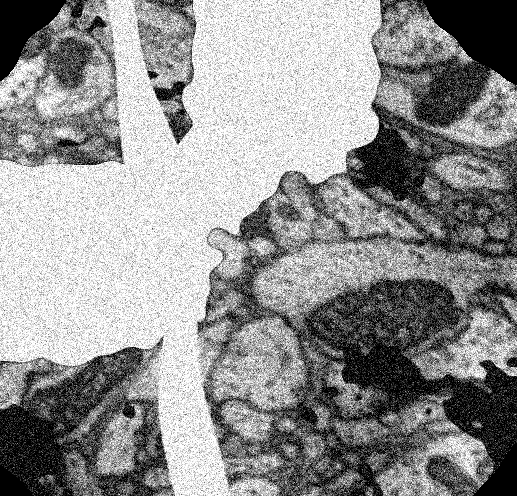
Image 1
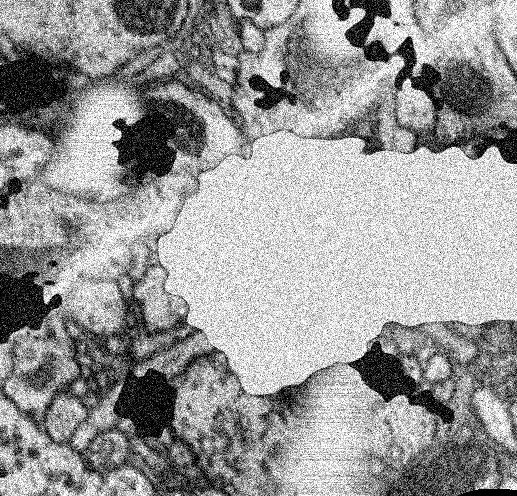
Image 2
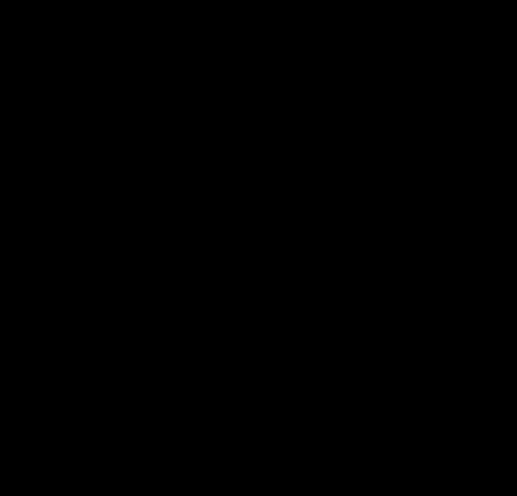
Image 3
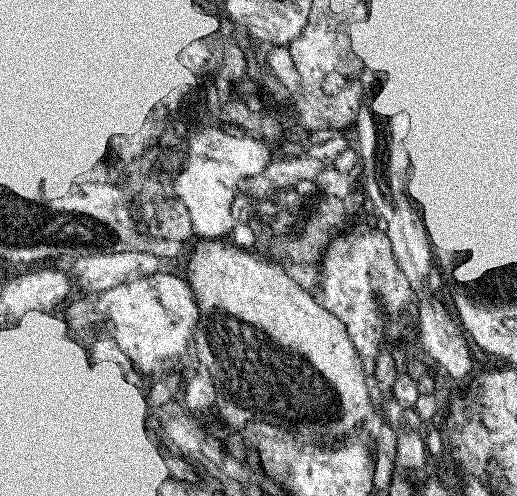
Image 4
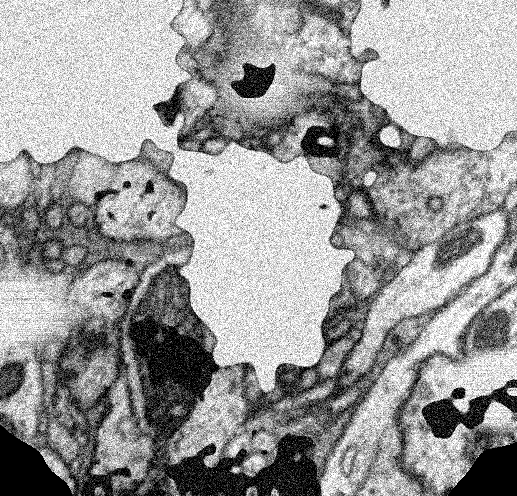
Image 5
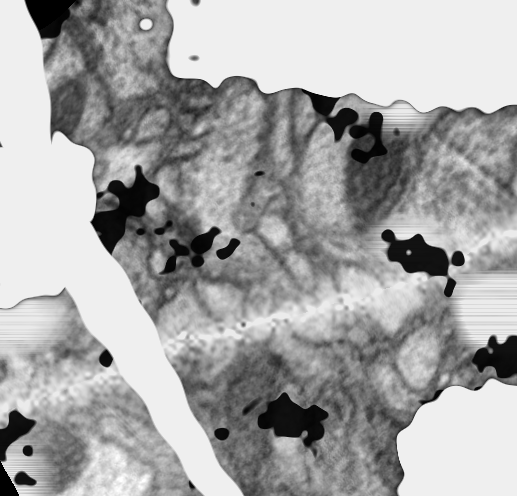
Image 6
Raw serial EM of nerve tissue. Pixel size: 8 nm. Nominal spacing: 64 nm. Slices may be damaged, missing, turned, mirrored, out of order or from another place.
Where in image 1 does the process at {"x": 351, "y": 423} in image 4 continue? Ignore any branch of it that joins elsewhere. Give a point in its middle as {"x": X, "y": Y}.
{"x": 374, "y": 302}

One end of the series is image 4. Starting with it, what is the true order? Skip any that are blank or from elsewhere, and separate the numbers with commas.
4, 1, 5, 6, 2

